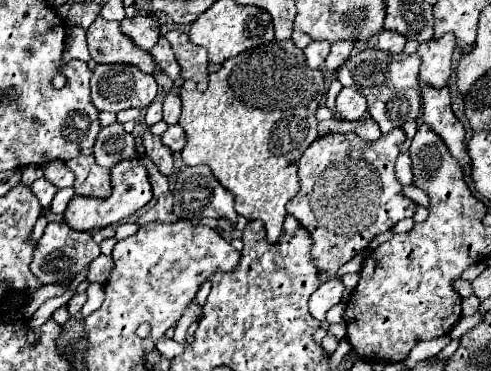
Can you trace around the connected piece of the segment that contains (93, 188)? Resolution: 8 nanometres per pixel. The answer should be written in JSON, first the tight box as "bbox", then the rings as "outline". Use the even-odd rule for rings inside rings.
{"bbox":[67,156,111,198],"outline":[[[79,156],[75,160],[69,160],[67,168],[75,174],[75,194],[95,198],[111,196],[111,174],[109,170],[99,168],[93,156]]]}

